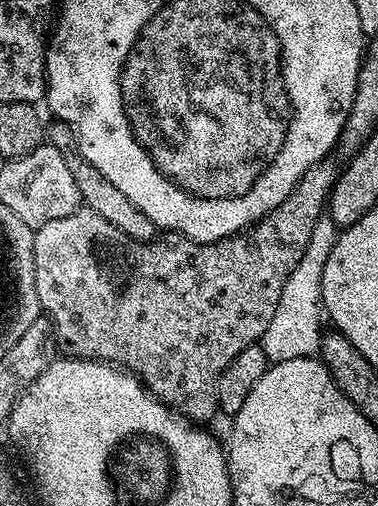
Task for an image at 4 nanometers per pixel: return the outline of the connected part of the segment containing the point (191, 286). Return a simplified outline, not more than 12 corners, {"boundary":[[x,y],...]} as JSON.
{"boundary":[[340,177],[213,244],[81,207],[34,232],[65,357],[193,422],[264,337]]}

